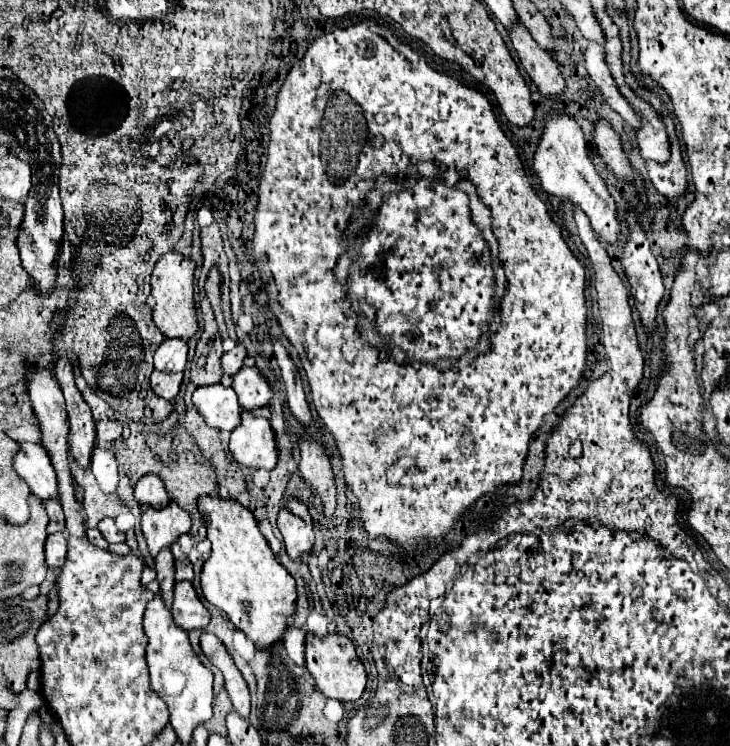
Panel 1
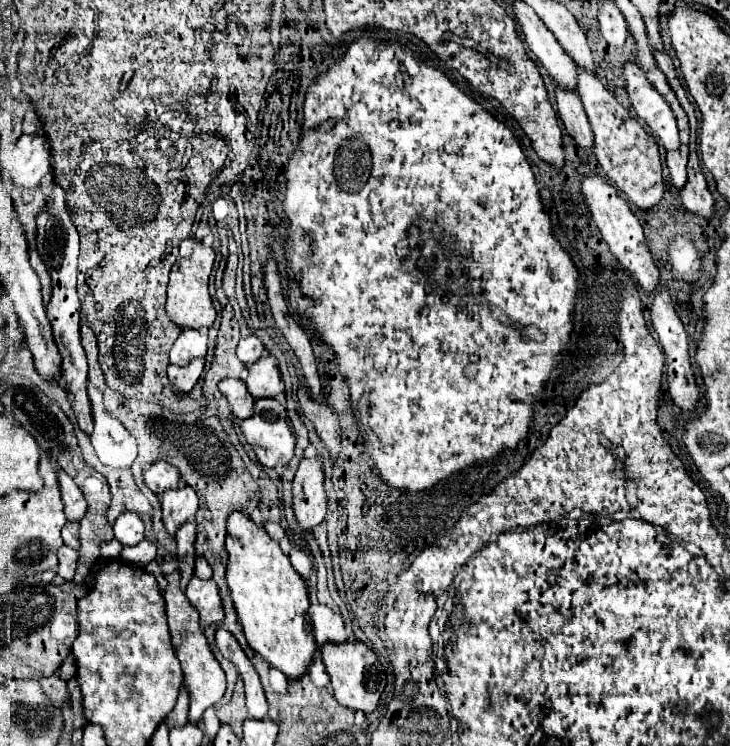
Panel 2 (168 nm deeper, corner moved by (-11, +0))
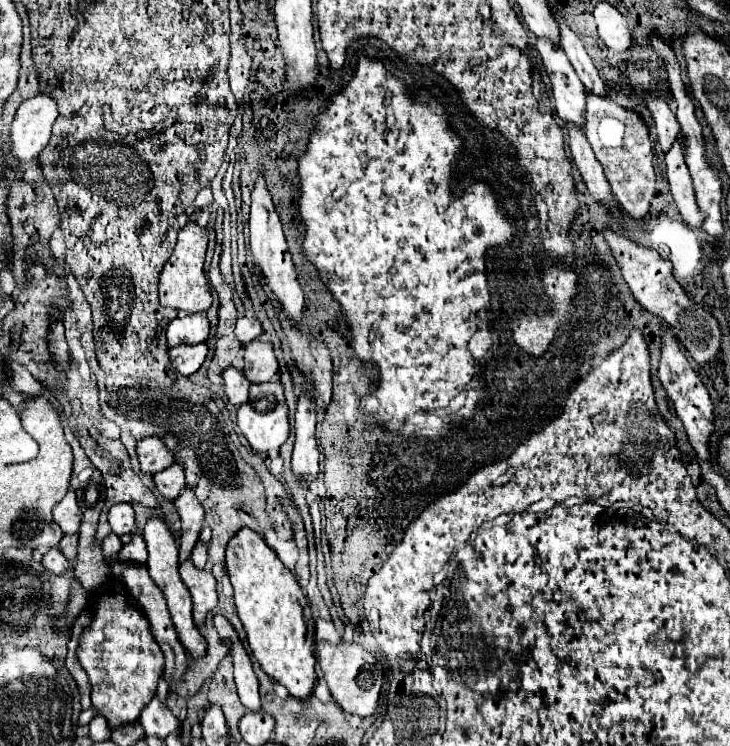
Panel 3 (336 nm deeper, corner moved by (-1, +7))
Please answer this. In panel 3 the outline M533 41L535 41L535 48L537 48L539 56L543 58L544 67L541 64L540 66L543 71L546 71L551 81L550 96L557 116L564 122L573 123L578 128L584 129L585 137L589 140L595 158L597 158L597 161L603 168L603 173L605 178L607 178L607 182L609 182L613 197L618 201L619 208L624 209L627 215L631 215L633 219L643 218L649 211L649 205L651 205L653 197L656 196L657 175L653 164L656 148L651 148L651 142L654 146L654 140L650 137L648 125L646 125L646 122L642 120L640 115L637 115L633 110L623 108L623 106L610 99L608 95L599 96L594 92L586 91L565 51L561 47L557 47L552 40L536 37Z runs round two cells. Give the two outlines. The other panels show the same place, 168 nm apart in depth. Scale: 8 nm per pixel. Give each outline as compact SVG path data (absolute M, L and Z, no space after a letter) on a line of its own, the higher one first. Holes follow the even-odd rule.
M544 37L534 38L535 48L539 52L539 56L543 58L543 66L540 64L543 71L546 71L548 77L551 81L551 100L553 104L553 109L557 116L564 120L564 122L573 123L578 126L578 128L584 129L584 113L586 105L586 88L575 69L571 65L571 61L567 58L565 51L561 47L557 47L552 40Z
M586 91L584 133L595 158L603 168L611 192L619 208L624 209L633 219L646 216L653 197L656 196L656 171L654 170L654 140L650 137L648 125L633 110L623 108L608 95L599 96Z

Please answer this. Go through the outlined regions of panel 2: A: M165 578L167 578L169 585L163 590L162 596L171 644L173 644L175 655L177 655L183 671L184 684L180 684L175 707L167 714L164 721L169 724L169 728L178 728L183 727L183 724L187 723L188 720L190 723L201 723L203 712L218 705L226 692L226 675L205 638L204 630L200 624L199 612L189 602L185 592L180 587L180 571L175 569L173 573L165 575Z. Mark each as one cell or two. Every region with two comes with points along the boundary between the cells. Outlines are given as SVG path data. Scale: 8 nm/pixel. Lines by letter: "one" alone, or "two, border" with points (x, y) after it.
A: two, border (185, 683), (189, 696), (188, 719)

